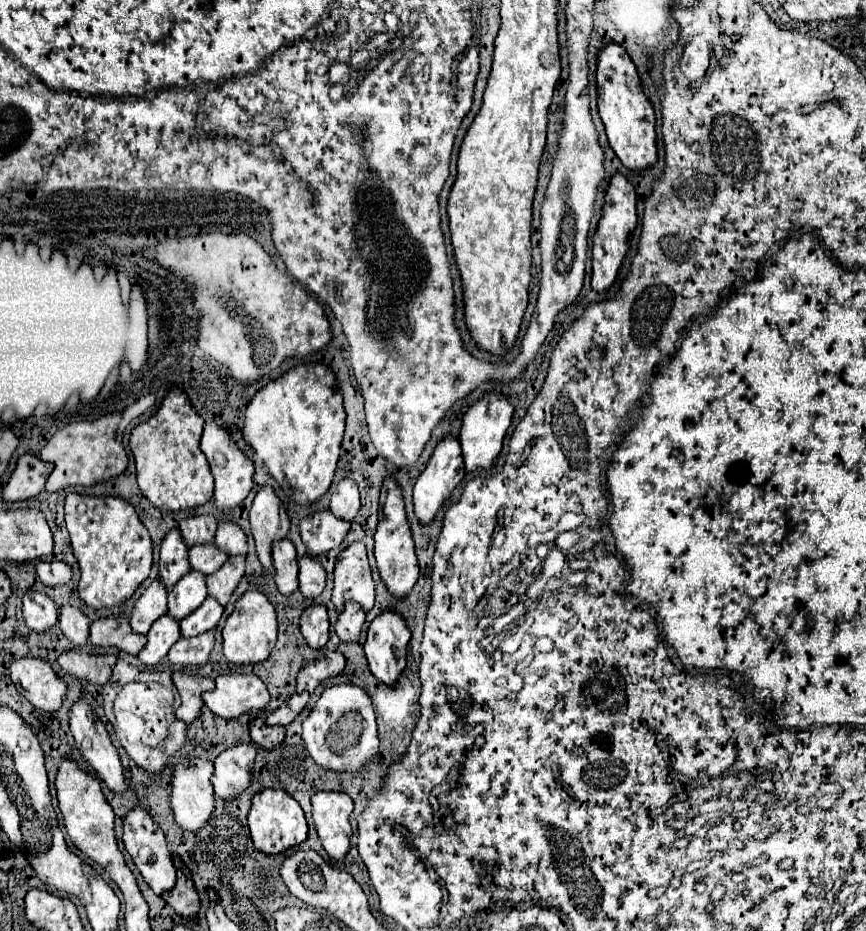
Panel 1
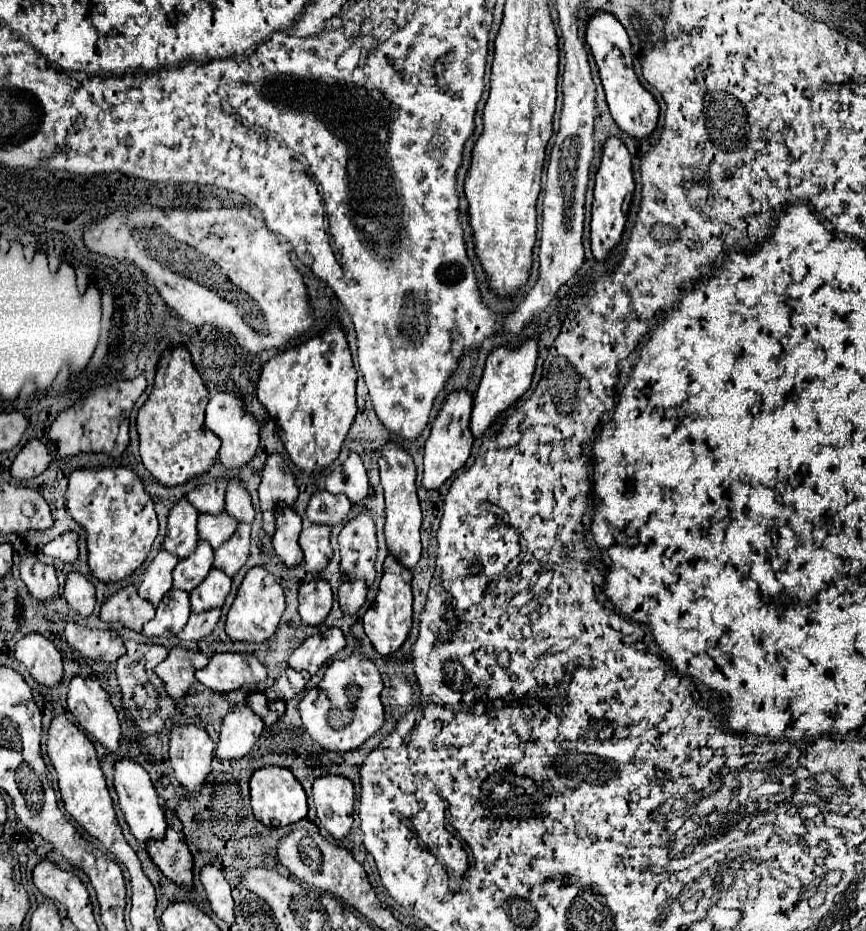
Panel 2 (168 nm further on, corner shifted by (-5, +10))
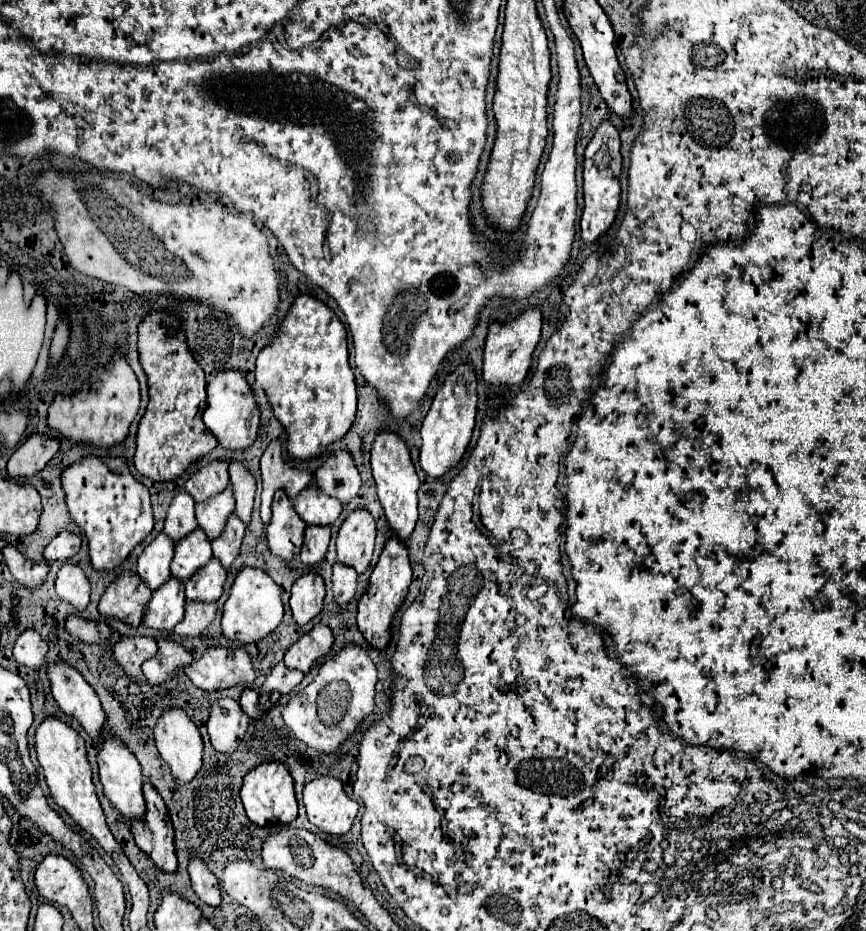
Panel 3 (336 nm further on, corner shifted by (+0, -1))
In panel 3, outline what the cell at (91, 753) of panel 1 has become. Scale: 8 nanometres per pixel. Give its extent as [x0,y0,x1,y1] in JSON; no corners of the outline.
[48,663,106,737]

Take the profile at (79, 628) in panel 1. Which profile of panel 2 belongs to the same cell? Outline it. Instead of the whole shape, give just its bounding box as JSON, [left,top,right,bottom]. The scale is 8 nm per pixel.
[63,570,95,618]

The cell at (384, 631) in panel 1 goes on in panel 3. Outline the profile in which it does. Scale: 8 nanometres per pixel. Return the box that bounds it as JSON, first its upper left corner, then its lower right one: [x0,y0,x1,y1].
[358,539,412,649]

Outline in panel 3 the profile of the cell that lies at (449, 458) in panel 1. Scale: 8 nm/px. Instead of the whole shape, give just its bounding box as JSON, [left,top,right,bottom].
[420,365,476,479]

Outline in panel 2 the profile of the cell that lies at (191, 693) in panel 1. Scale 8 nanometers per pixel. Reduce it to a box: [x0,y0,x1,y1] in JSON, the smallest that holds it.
[155,646,209,700]

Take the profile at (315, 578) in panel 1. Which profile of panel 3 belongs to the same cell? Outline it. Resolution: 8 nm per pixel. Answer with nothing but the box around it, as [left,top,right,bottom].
[300,527,330,567]

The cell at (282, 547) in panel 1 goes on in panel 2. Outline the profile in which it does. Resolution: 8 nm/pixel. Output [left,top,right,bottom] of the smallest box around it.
[273,504,303,568]

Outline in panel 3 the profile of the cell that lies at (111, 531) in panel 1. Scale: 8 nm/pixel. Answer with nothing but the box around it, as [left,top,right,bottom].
[62,457,152,571]

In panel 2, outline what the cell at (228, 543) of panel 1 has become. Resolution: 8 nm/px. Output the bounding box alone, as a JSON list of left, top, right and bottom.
[225,480,255,524]

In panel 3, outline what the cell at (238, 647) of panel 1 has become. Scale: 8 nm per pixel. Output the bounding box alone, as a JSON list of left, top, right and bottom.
[222,567,284,643]

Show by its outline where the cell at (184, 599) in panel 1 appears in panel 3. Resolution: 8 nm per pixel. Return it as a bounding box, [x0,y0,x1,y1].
[172,529,212,583]

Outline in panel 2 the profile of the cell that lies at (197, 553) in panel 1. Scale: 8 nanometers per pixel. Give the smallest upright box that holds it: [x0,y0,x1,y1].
[197,510,237,548]

